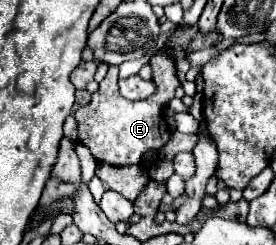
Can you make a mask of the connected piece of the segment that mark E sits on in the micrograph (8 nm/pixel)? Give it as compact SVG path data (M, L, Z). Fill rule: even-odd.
M156 53L152 57L152 75L158 87L156 95L148 97L146 101L128 101L120 97L119 66L110 65L108 75L100 83L98 91L92 93L92 101L74 113L78 121L78 139L92 151L98 163L138 165L142 163L146 151L160 149L170 139L170 129L162 117L162 107L174 97L174 89L180 85L172 57L166 53Z

